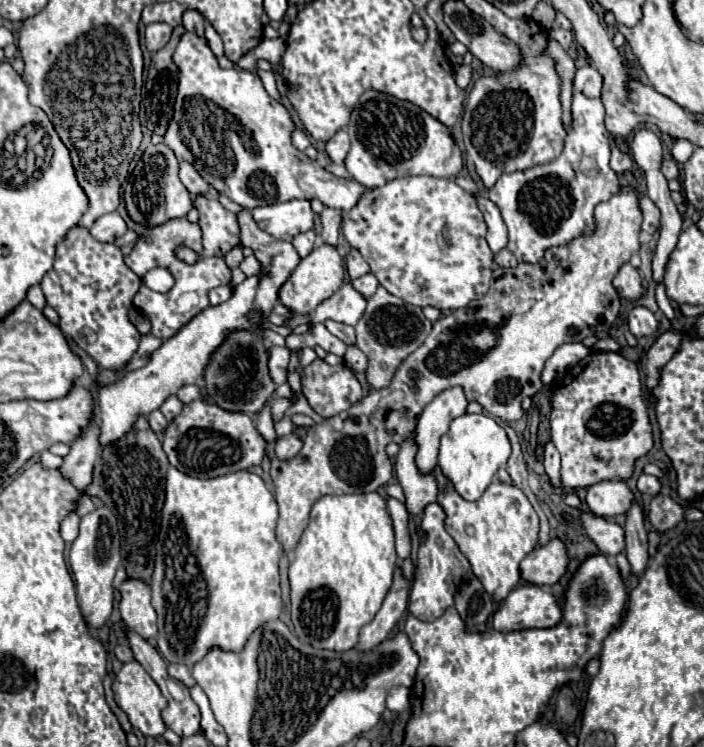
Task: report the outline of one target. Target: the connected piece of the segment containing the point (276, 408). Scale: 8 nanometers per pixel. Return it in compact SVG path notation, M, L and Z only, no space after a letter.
M271 398L271 412L273 412L273 420L279 420L283 416L283 412L289 408L289 400L287 398Z

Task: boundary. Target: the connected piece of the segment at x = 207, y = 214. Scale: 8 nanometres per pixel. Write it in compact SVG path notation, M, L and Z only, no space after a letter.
M199 196L195 200L195 208L199 210L199 226L203 230L203 256L225 256L231 248L239 246L239 224L237 216L221 206L217 198Z

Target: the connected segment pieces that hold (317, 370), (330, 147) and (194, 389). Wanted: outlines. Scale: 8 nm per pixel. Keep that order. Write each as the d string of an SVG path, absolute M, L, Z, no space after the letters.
M323 360L305 366L301 370L301 382L309 406L321 416L337 416L363 398L361 384L351 369L343 366L337 371Z
M339 130L329 142L327 142L327 154L335 164L343 164L349 150L349 134L347 130Z
M193 384L193 386L183 386L183 388L177 392L177 398L179 398L183 404L189 404L189 402L201 398L201 394L203 394L203 388L197 386L197 384Z

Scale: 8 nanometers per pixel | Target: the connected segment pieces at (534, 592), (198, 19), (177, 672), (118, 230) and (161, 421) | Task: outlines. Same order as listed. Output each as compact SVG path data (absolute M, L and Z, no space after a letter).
M523 584L517 586L493 612L491 622L499 632L525 628L551 628L561 620L557 600L543 588Z
M189 8L185 14L183 14L183 26L185 30L189 32L195 32L195 34L203 34L203 28L205 28L205 20L203 16L199 16L199 12L195 12L193 8Z
M167 664L167 668L169 668L169 676L173 676L179 682L183 682L185 686L195 684L195 680L193 680L193 676L191 676L191 672L189 672L189 668L185 664Z
M111 212L111 214L95 220L95 224L91 226L89 232L99 242L115 242L119 236L123 236L127 232L127 224L119 216L119 212Z
M153 410L151 414L147 414L147 420L149 420L149 424L151 424L151 428L153 428L153 432L163 432L165 428L167 428L167 418L159 412L159 410Z

